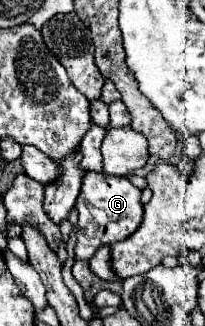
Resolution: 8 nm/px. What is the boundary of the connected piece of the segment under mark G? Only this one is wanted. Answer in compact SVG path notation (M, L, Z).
M86 173L82 179L82 191L76 199L76 209L80 213L78 221L78 243L76 243L76 259L88 261L94 251L102 245L112 245L130 237L142 223L142 203L140 189L134 187L126 177L110 177L106 173Z

